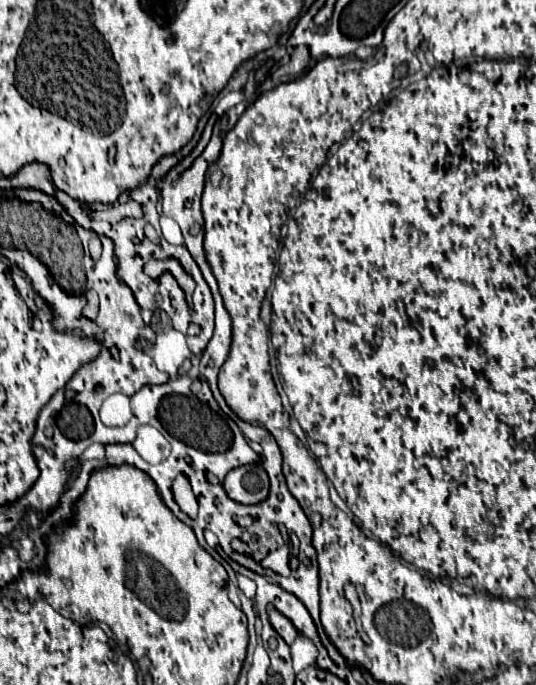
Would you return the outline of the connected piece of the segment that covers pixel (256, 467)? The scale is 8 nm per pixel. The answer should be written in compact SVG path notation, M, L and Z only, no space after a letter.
M259 463L241 465L231 469L223 481L227 495L243 505L261 503L269 495L269 477Z

